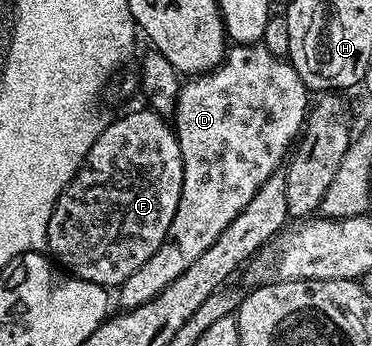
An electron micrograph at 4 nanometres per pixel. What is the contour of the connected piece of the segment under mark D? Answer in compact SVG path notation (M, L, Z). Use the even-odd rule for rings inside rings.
M263 44L230 45L224 62L205 74L190 77L180 87L175 113L175 133L183 166L179 204L158 250L119 287L120 305L124 309L134 310L139 304L147 304L147 300L163 292L171 280L179 280L179 276L183 276L183 272L187 272L187 268L191 268L191 264L195 264L195 260L199 260L199 256L203 256L203 252L207 252L207 248L219 240L227 224L231 224L231 220L235 220L235 216L239 216L239 212L251 204L251 196L259 192L268 178L278 173L277 165L281 166L286 161L287 151L302 133L310 106L310 91L303 84L293 63L275 56Z

